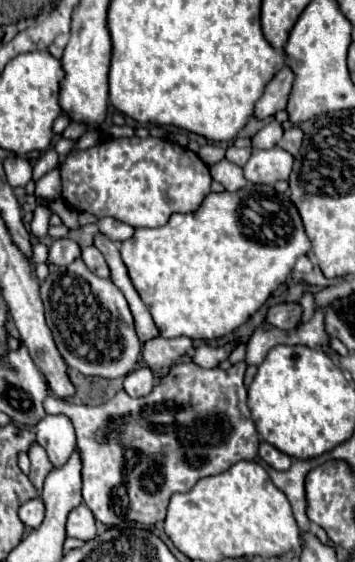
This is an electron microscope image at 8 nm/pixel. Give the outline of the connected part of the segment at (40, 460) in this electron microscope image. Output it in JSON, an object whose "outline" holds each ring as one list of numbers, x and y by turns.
{"outline":[[36,441,30,445,28,449,28,457,30,457,30,481,36,485,38,491,42,491,44,479,46,475,52,471,54,465,50,465,50,459,46,455,46,449,42,449]]}

